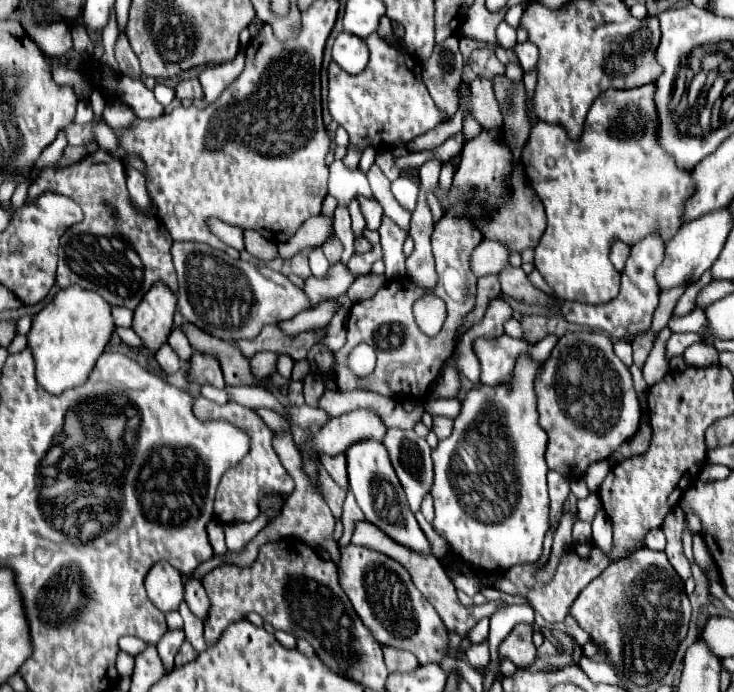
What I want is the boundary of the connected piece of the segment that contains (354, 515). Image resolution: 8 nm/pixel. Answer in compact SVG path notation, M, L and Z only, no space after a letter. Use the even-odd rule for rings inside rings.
M348 491L345 504L343 504L343 516L341 516L341 520L343 520L343 526L345 526L345 530L343 530L343 536L341 536L341 540L337 542L341 548L345 548L349 542L351 542L351 534L353 534L353 526L355 526L355 522L357 520L363 520L363 512L361 512L361 508L357 506L356 499L351 491Z

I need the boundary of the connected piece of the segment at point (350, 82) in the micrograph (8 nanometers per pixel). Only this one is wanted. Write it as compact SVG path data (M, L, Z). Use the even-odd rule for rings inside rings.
M373 32L365 44L369 48L369 64L363 72L353 76L333 62L329 64L329 112L349 134L349 146L343 158L349 170L357 168L367 148L379 150L383 140L401 140L407 144L441 122L441 114L423 84L419 60L403 54L397 44L383 40L377 32Z

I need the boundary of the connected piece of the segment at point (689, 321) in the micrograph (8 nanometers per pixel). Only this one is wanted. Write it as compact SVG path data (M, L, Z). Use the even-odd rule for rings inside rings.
M693 310L683 318L671 316L669 328L673 332L697 332L697 334L701 334L701 328L705 328L705 314L703 314L703 310Z

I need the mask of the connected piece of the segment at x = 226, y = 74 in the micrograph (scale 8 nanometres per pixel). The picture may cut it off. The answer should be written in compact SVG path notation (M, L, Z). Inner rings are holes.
M239 52L233 62L205 68L199 74L199 82L203 86L207 102L215 102L221 96L221 92L227 88L227 84L231 84L243 70L243 62L245 62L245 54Z

